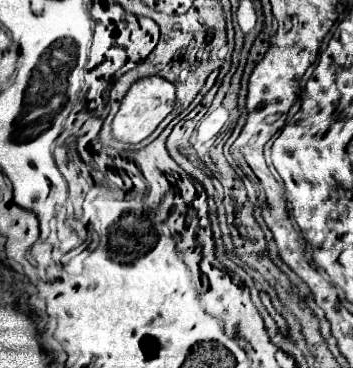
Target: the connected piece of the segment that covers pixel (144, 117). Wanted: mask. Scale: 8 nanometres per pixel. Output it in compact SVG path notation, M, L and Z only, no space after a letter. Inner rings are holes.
M145 76L139 78L137 82L133 82L133 86L127 90L125 98L121 100L121 108L113 120L113 138L117 138L119 142L125 144L137 144L141 140L145 140L155 128L157 124L173 110L175 104L175 86L161 78L161 76Z

